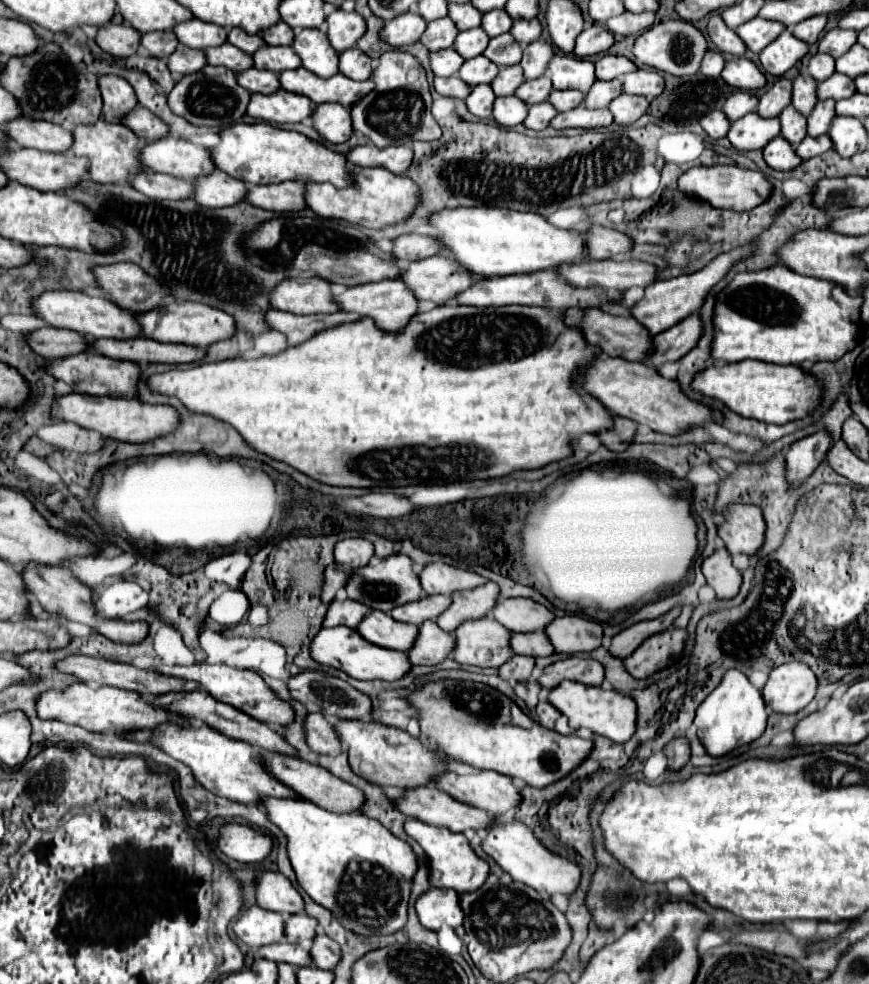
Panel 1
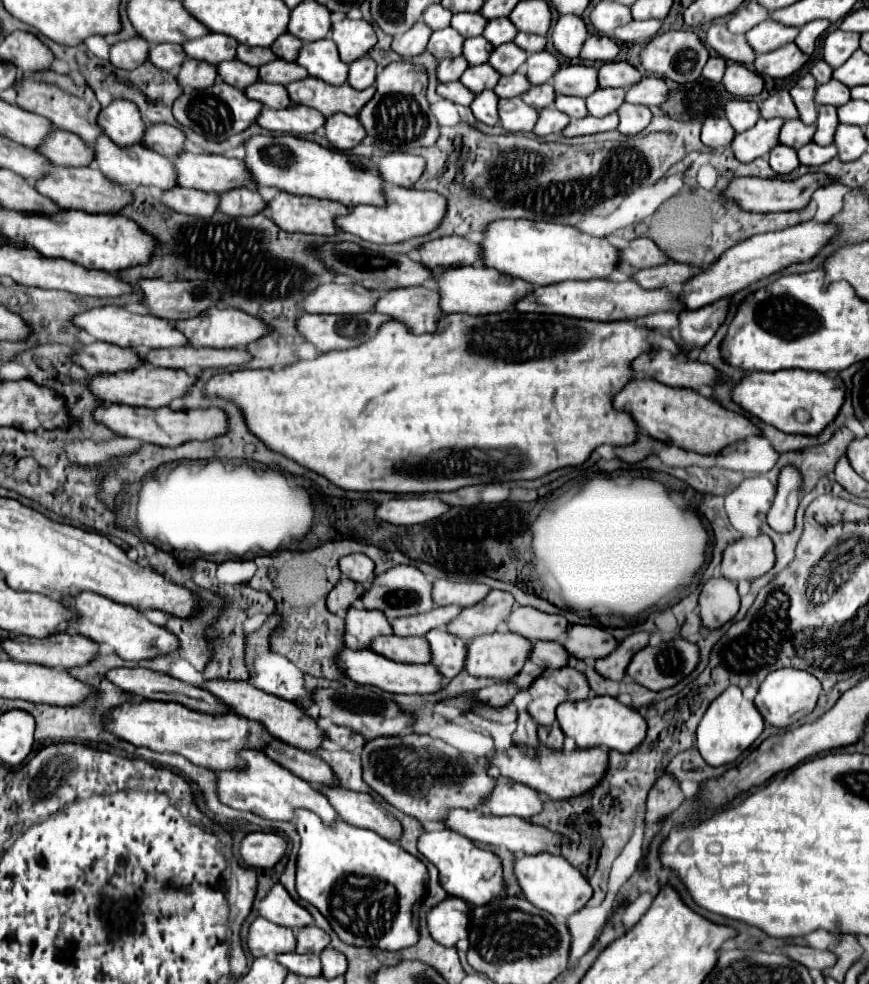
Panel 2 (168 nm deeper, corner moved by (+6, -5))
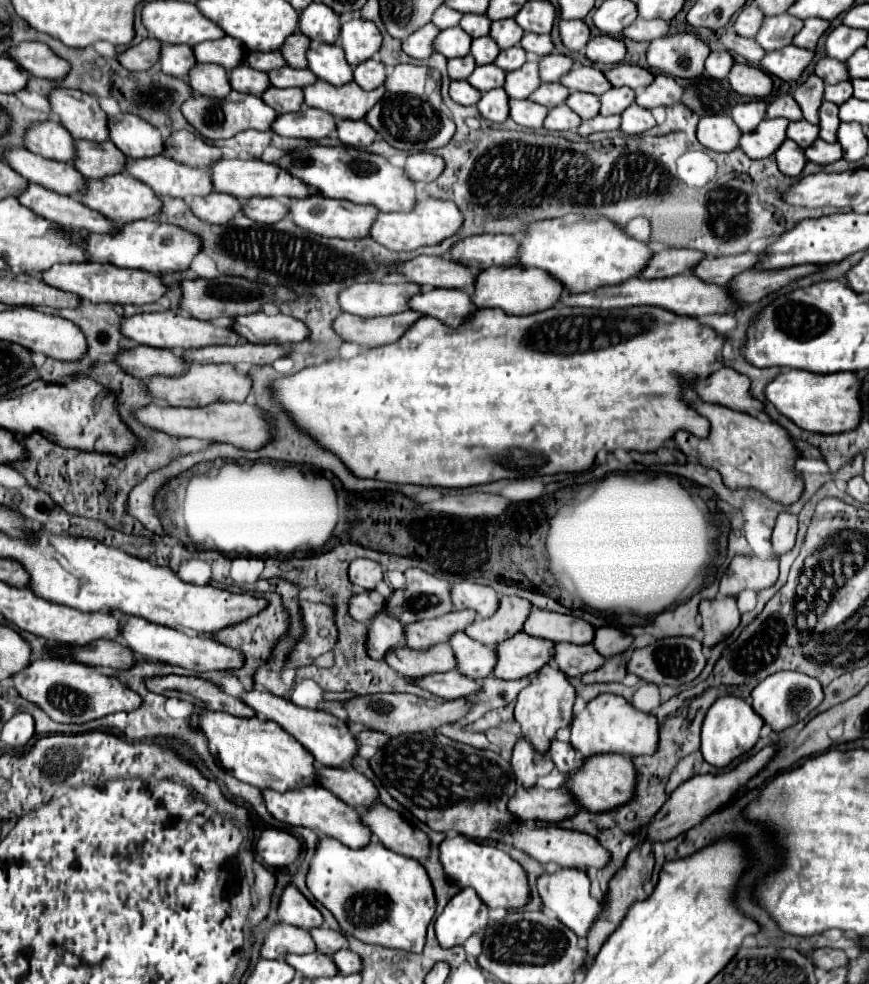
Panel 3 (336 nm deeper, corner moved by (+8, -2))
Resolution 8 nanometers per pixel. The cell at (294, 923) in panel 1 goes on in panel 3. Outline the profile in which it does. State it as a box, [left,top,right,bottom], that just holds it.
[310,926,348,956]

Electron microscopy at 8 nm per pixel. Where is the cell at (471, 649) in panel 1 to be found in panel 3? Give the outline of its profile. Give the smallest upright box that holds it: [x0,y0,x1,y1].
[494,632,554,680]

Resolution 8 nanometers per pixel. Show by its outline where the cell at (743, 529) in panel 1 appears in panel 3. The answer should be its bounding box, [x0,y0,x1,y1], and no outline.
[720,556,778,596]

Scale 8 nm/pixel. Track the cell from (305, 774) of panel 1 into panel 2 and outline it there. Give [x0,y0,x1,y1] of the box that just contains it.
[316,785,400,841]

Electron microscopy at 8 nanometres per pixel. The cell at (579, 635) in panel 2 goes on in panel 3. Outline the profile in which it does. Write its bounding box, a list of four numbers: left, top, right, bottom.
[592,626,634,658]

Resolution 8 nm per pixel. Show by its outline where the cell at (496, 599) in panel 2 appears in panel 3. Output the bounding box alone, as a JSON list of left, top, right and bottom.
[466,596,532,646]

